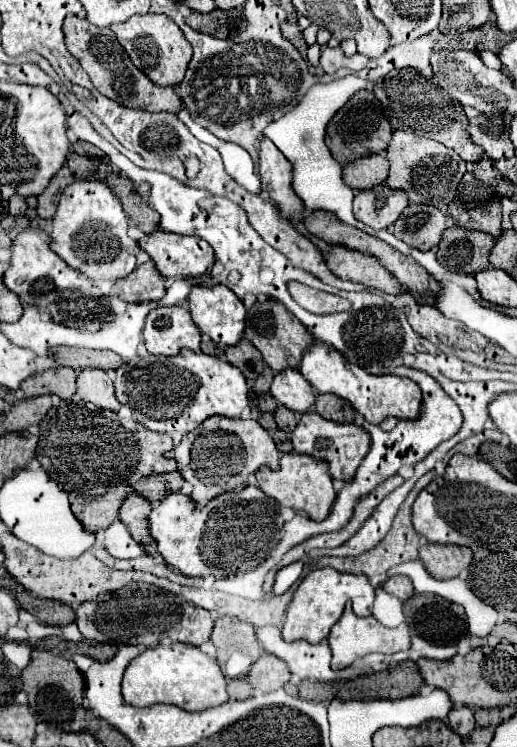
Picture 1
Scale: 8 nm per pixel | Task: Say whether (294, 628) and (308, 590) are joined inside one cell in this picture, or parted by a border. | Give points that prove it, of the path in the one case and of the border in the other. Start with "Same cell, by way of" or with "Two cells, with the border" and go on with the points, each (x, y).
Same cell, by way of (303, 610)

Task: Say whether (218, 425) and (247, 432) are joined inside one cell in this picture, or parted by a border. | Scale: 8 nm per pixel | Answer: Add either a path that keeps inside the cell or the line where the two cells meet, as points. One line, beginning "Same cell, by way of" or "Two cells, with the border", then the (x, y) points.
Same cell, by way of (232, 425)

